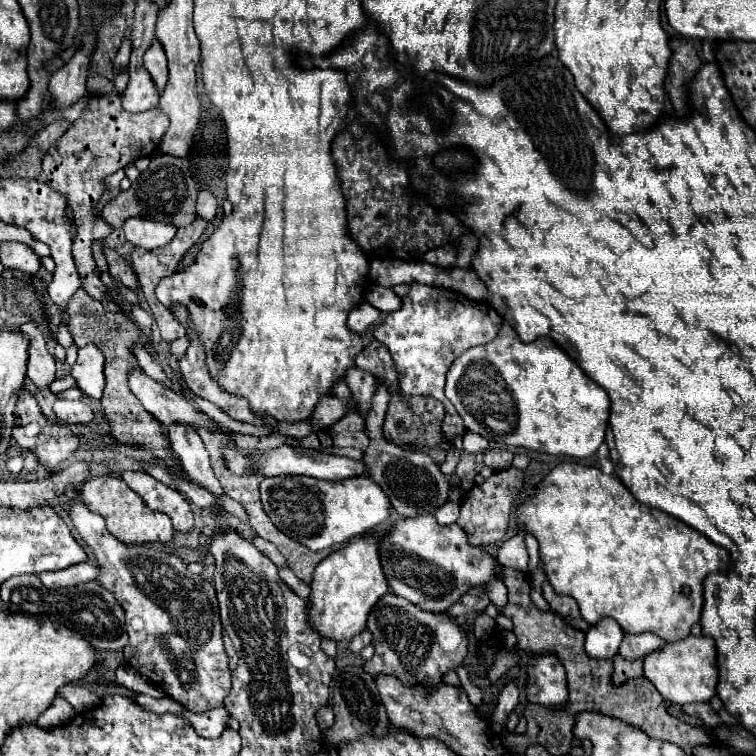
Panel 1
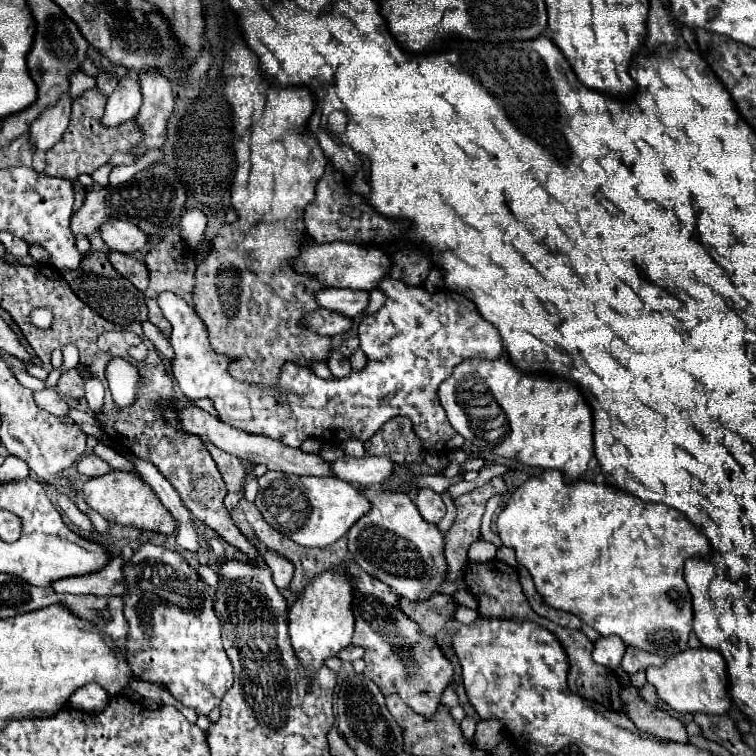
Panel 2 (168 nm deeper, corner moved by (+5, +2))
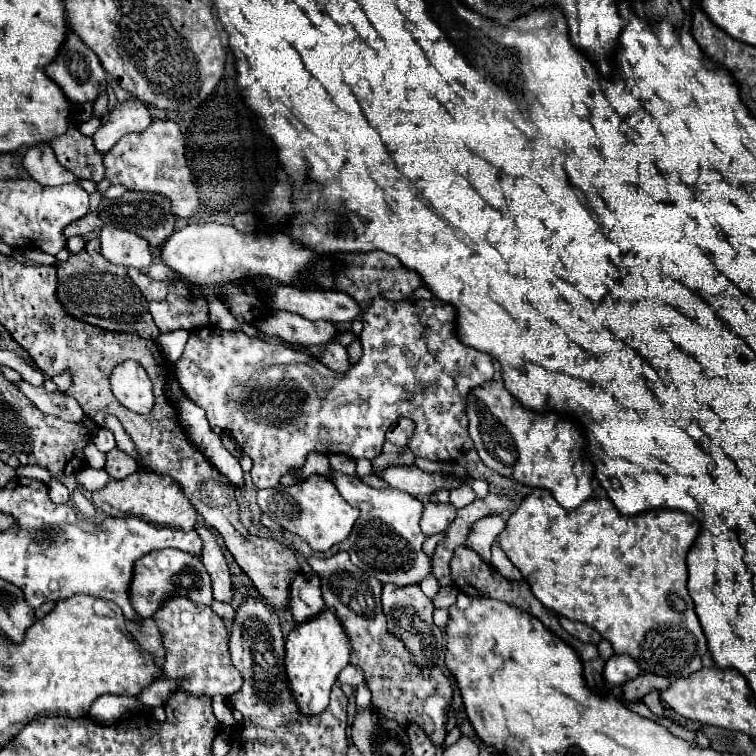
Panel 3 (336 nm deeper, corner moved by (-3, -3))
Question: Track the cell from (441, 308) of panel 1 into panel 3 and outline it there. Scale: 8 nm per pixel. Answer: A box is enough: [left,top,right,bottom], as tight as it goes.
[176,298,494,488]

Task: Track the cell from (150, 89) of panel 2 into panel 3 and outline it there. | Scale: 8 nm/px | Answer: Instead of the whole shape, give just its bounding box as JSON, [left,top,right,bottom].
[104,118,200,218]

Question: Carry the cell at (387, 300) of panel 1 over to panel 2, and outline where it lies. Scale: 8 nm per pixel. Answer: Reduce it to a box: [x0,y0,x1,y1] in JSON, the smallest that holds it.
[316,289,368,317]

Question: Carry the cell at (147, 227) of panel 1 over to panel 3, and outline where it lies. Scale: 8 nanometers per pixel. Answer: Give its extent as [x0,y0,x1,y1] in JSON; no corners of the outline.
[100,226,152,270]

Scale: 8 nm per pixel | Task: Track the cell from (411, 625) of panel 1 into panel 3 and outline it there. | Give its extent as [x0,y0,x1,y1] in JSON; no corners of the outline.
[308,552,452,746]

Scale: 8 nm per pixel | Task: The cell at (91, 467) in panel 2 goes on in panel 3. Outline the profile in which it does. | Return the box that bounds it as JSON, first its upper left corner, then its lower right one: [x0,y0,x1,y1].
[104,448,136,480]

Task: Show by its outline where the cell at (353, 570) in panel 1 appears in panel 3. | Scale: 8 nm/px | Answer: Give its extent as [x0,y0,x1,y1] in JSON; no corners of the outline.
[286,608,352,714]

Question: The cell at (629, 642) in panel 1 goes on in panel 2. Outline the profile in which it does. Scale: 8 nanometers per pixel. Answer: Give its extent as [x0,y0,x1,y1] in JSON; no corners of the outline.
[622,647,666,675]

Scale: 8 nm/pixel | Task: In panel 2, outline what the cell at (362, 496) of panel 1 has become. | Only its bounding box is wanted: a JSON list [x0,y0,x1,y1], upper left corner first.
[254,471,368,547]

